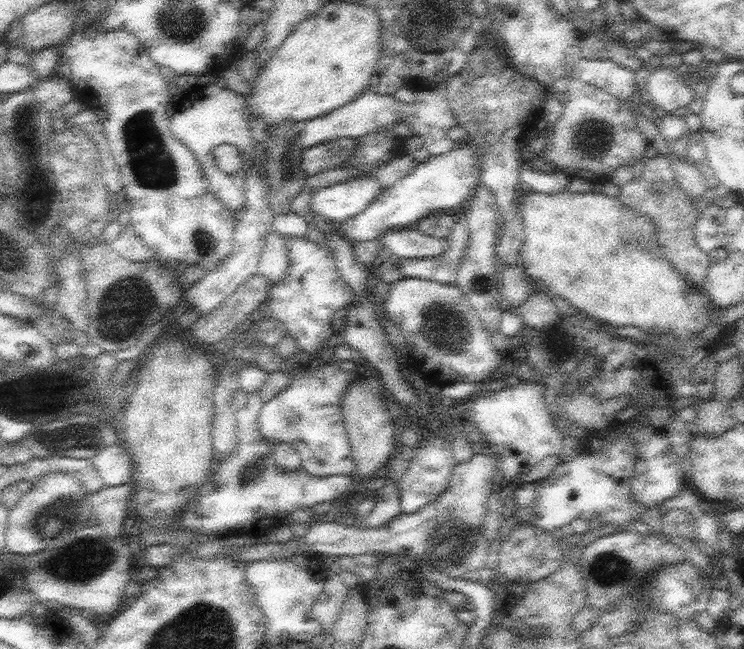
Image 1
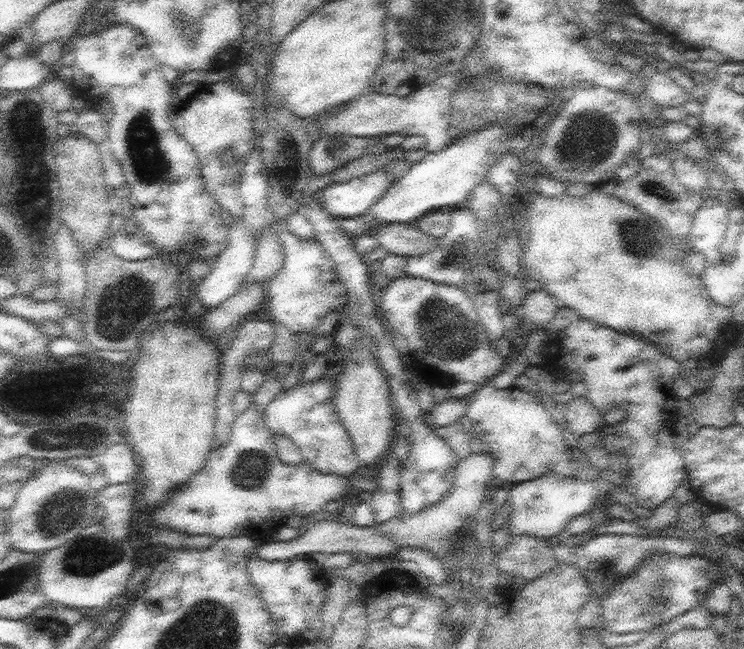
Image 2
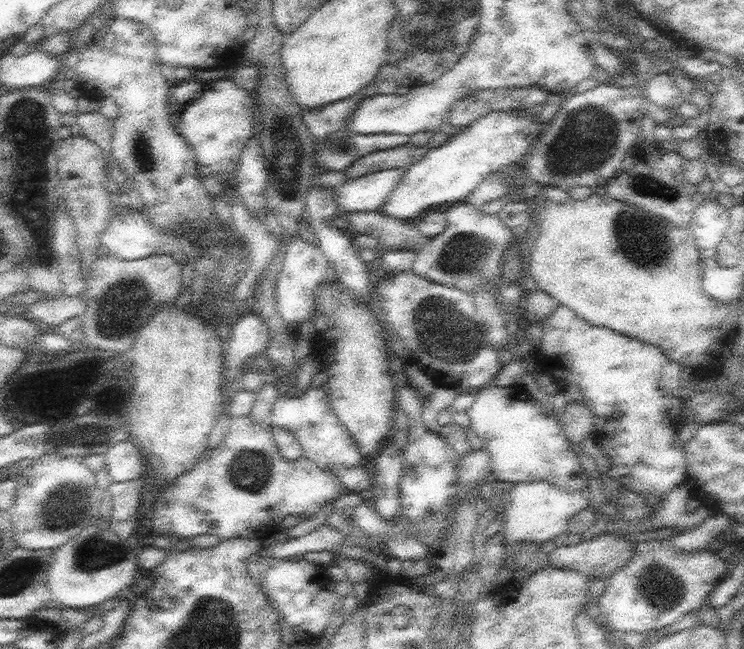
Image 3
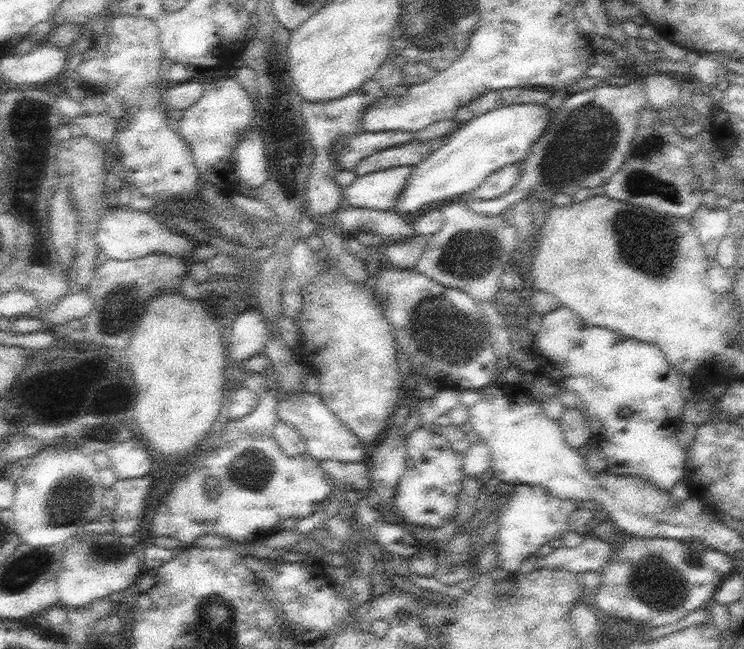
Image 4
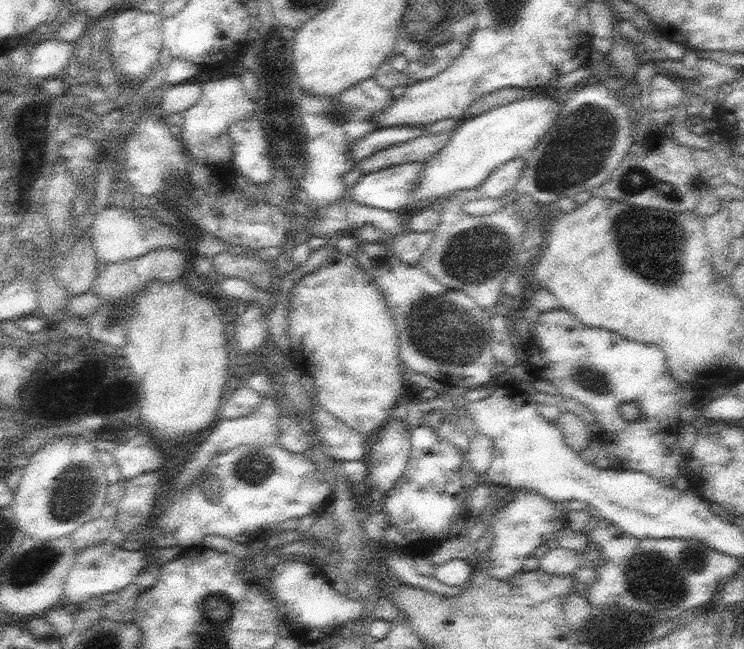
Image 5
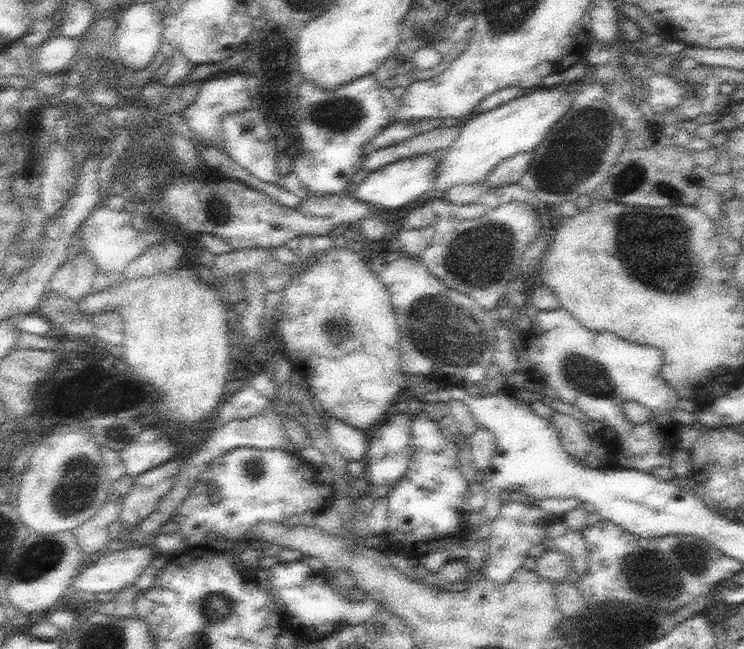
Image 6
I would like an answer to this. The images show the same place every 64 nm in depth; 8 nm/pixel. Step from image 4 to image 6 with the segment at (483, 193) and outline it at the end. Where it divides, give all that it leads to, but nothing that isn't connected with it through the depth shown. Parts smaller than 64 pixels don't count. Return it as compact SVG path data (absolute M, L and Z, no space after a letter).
M533 151L520 152L516 156L510 156L503 160L488 174L486 182L490 188L500 188L500 186L508 186L508 184L516 184L523 176L530 161L532 161Z

